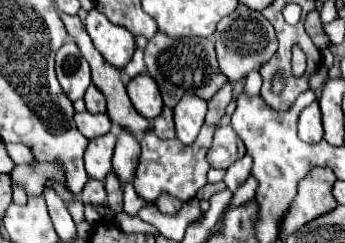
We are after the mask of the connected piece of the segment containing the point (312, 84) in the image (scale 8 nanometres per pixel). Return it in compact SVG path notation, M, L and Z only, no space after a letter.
M319 67L315 73L309 75L309 89L313 89L313 91L321 89L325 79L327 79L327 67Z

